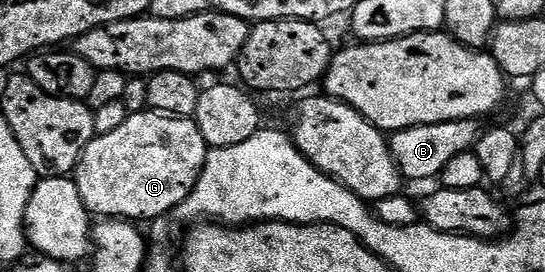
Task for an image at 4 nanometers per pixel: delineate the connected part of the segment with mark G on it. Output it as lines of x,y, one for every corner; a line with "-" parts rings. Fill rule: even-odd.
150,108
142,114
128,114
125,124
114,132
100,134
85,148
73,181
81,192
81,200
92,215
103,220
154,220
170,215
193,192
207,159
207,141
201,136
194,117
172,118

